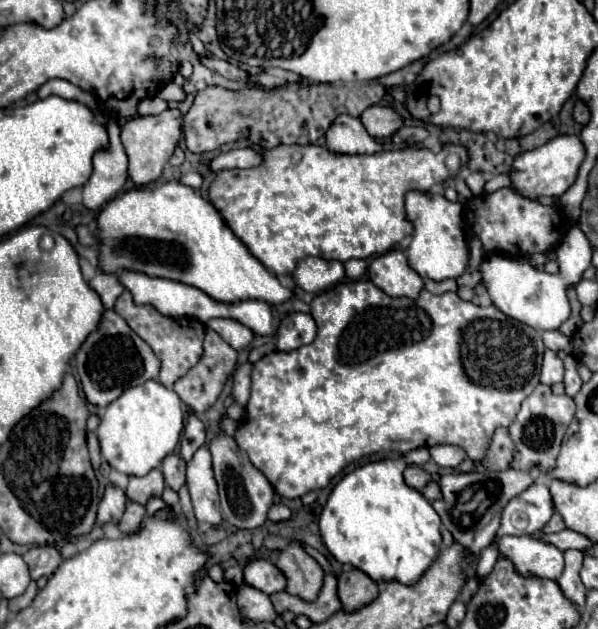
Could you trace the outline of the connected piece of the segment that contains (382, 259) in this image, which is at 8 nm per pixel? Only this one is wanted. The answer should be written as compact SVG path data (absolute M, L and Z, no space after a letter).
M390 250L372 260L368 268L370 280L388 296L398 298L418 298L418 292L424 288L422 278L414 268L410 268L404 252Z

